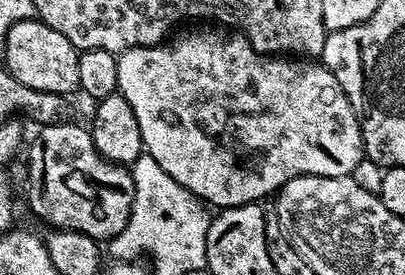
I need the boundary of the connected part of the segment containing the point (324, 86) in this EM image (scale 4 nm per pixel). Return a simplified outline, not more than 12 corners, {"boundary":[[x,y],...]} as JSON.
{"boundary":[[219,24],[117,57],[147,154],[212,208],[352,175],[316,60]]}

